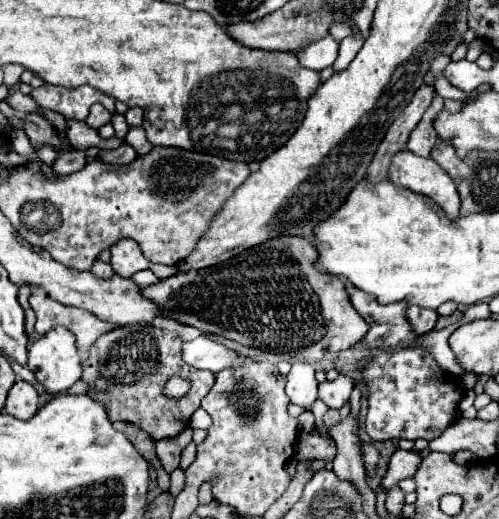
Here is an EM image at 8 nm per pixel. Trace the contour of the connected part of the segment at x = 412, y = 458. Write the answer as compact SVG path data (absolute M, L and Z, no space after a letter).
M397 449L388 462L387 472L382 480L383 487L391 489L401 479L411 479L415 475L415 469L419 467L419 461L421 457L415 451Z

